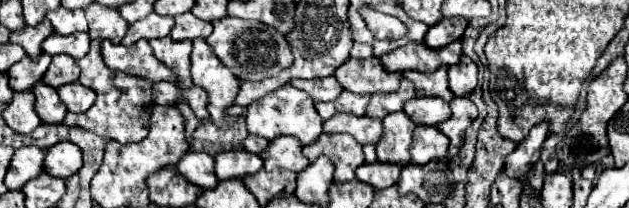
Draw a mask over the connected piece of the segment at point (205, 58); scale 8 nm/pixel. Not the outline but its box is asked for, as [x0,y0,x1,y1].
[192,38,238,128]

